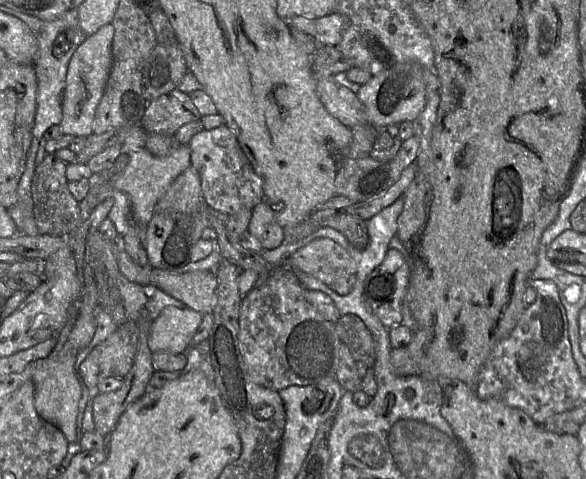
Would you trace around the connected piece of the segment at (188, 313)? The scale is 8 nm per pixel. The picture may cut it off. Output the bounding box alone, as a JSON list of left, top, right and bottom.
[148,306,203,354]

